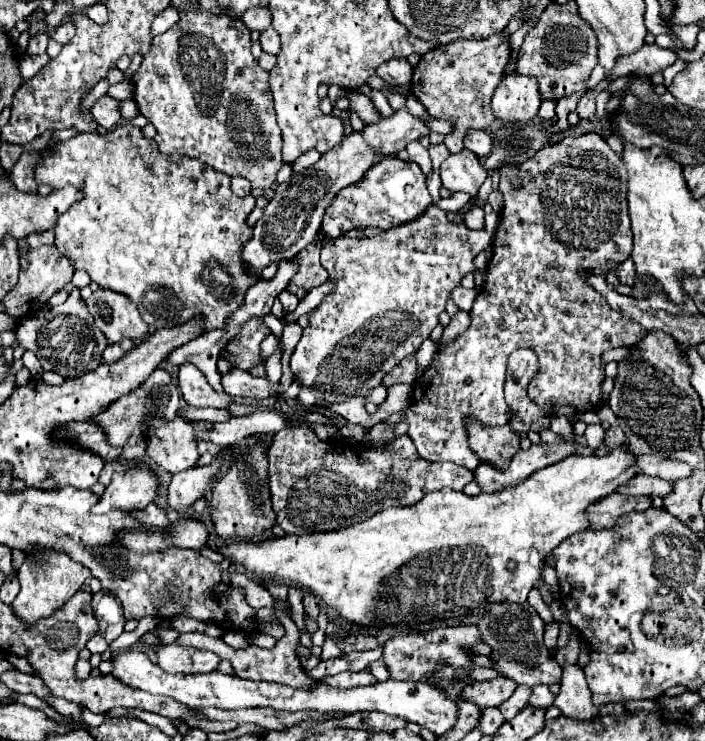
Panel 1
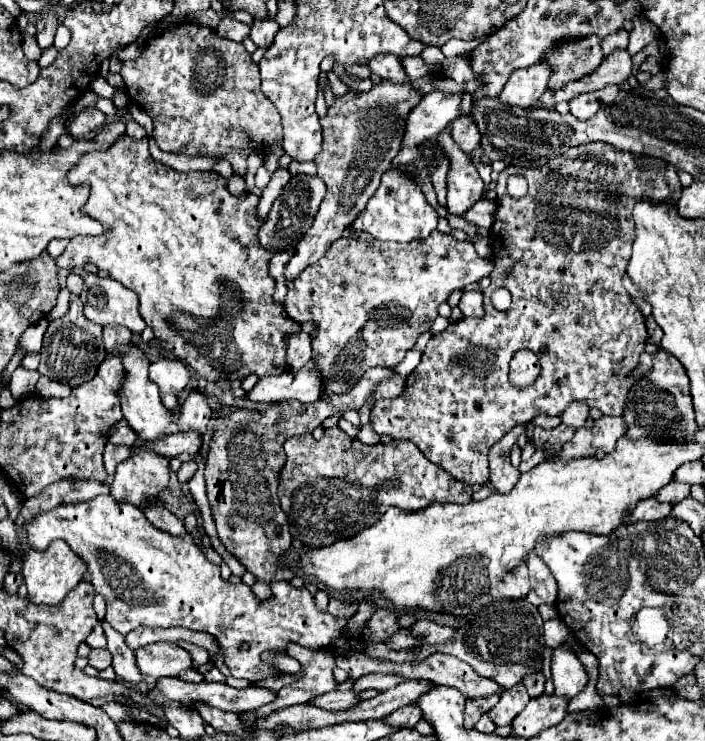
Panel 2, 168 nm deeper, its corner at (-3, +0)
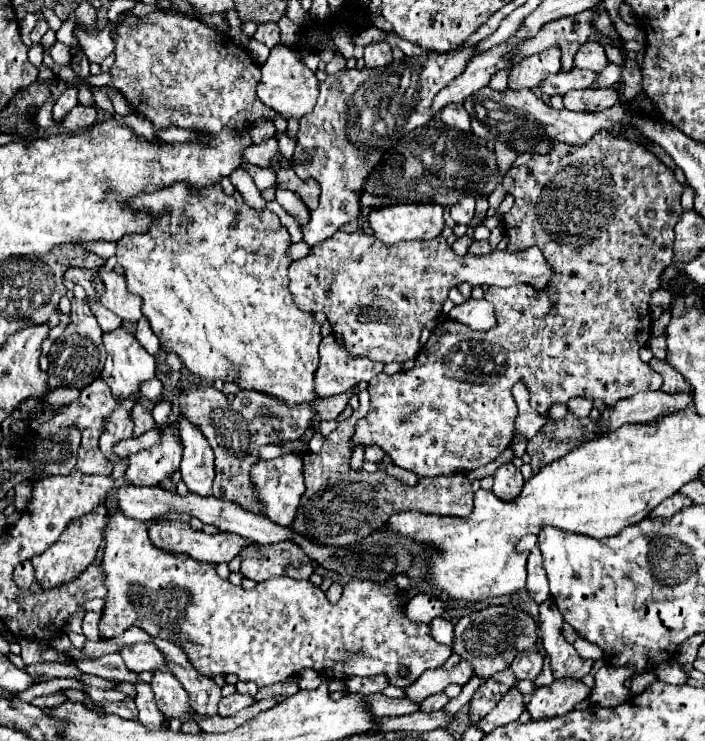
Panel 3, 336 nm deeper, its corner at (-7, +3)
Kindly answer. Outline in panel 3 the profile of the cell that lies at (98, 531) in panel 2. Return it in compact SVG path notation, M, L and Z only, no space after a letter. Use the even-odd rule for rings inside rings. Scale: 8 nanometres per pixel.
M120 511L108 515L106 525L106 547L102 567L106 571L106 605L100 619L100 637L120 637L128 627L140 627L152 637L168 639L188 653L188 661L196 665L204 677L234 673L240 681L252 681L258 689L286 681L288 677L300 675L304 669L314 669L326 679L348 679L348 677L372 677L386 675L390 685L408 687L426 669L438 669L452 655L448 645L440 645L430 635L430 625L408 621L404 613L402 591L390 579L386 583L348 581L342 599L332 605L324 591L310 581L272 577L254 589L246 591L216 575L216 565L200 563L186 555L172 555L156 549L148 539L148 525L124 517ZM408 667L410 675L400 677L398 669Z

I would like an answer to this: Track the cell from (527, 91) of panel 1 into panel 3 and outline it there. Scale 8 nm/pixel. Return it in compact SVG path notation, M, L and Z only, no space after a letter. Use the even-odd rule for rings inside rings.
M548 47L542 53L532 57L524 57L520 65L514 65L508 71L508 87L510 89L538 89L544 77L560 71L560 49Z

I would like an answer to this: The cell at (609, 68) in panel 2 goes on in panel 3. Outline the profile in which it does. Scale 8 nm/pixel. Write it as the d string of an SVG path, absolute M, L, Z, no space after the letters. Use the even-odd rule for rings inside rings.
M572 69L572 71L560 71L552 77L546 77L540 83L540 91L544 95L566 95L570 89L588 89L596 81L596 73L584 71L584 69Z

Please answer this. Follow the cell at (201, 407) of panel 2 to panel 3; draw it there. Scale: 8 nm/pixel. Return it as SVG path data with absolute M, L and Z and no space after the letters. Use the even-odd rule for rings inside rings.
M184 417L178 419L180 437L184 445L184 455L180 463L182 481L186 483L188 491L200 497L212 495L212 481L214 481L214 453L208 445L206 437L198 427L194 427Z

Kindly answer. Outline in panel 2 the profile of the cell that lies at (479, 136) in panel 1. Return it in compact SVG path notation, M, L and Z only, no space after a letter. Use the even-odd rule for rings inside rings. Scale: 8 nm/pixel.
M466 116L466 118L456 118L452 122L452 134L454 134L454 140L458 142L458 146L464 150L464 152L474 152L476 148L480 148L480 142L482 142L482 136L480 136L480 130L476 128L476 122Z

